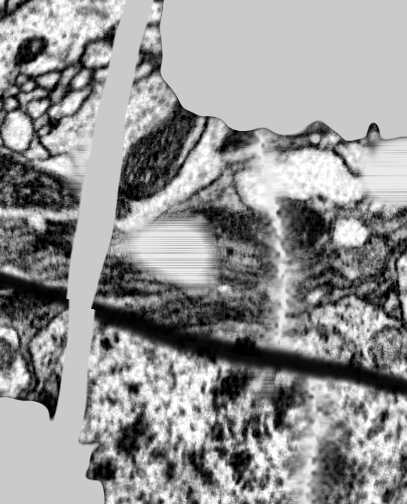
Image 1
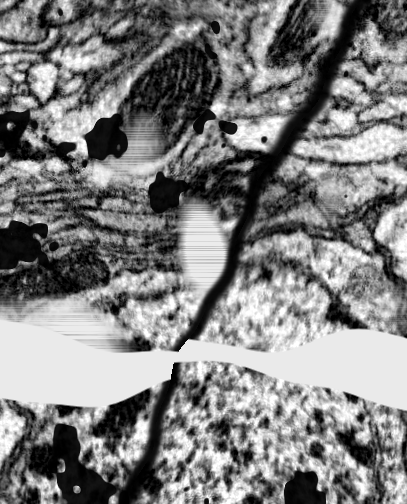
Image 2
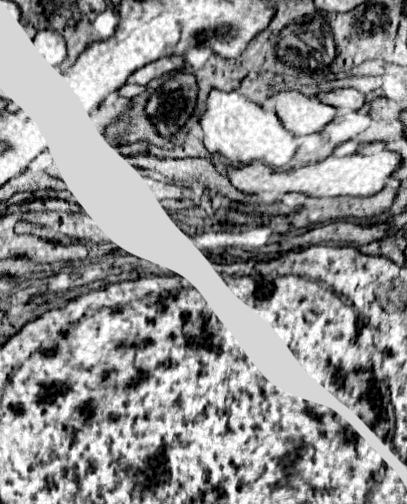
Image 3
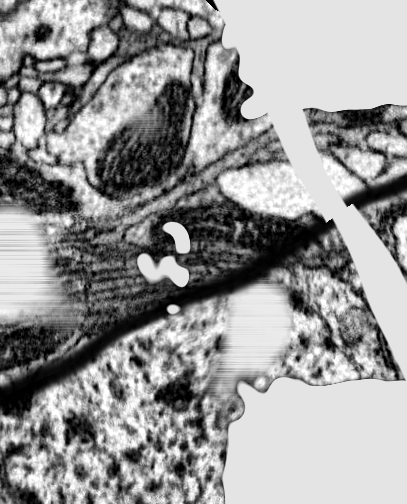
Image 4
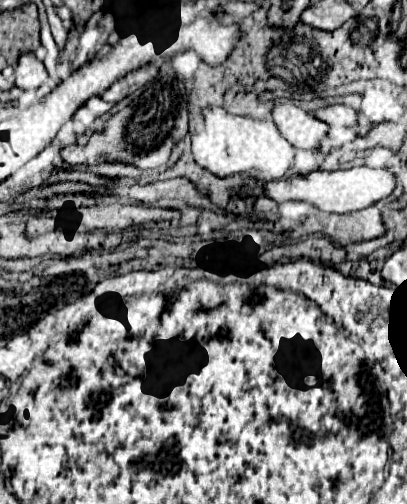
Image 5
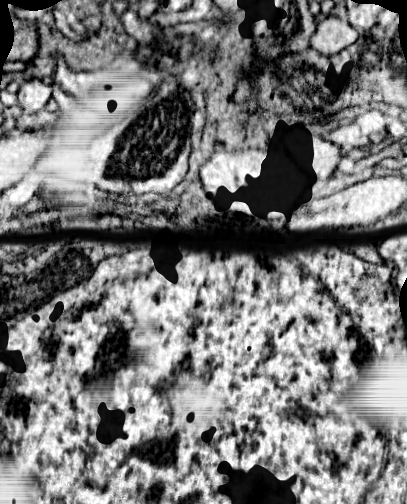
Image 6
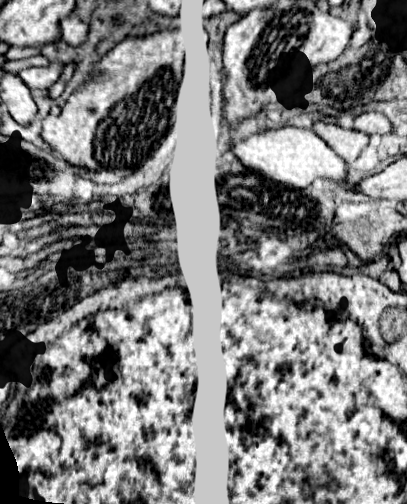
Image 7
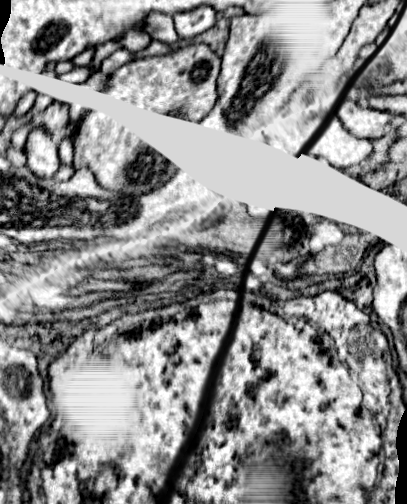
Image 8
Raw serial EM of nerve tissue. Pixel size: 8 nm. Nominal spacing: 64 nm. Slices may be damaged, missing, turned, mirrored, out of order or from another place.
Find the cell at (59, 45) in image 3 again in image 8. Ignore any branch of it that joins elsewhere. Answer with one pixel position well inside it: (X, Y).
(43, 158)

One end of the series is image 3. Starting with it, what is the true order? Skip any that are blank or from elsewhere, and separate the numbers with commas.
3, 5, 6, 2, 7, 4, 1, 8

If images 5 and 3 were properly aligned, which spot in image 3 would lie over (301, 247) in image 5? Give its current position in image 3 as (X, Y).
(317, 234)

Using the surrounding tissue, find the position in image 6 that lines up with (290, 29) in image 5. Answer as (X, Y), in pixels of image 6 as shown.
(291, 41)

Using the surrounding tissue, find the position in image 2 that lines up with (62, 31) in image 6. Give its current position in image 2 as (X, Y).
(67, 5)

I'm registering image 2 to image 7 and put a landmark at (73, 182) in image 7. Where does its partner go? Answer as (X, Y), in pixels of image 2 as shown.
(89, 172)

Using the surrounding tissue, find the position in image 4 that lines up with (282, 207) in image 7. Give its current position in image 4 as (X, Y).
(265, 238)

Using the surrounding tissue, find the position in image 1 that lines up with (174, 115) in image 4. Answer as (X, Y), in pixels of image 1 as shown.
(184, 121)

